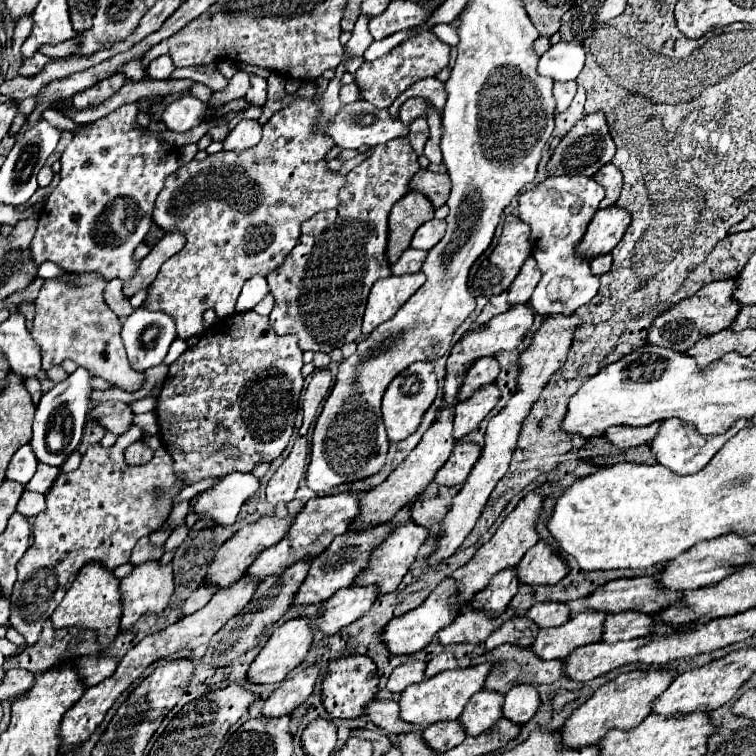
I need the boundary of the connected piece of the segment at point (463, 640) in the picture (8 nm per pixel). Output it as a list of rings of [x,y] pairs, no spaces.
[[[465,604],[457,618],[445,626],[439,634],[437,640],[439,644],[467,644],[467,642],[485,642],[487,636],[501,626],[501,622],[505,622],[507,618],[513,618],[511,610],[507,608],[501,616],[497,618],[489,618],[485,612],[473,610],[469,604]]]

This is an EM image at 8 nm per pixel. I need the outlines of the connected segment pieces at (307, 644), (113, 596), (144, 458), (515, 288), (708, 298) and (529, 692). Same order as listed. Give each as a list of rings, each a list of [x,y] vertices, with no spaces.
[[[295,618],[295,620],[285,622],[283,626],[279,626],[273,632],[273,636],[267,640],[267,644],[261,648],[261,652],[257,654],[257,658],[249,666],[249,672],[247,672],[249,682],[251,684],[277,684],[277,682],[283,682],[285,676],[305,660],[305,656],[311,648],[311,642],[313,642],[313,634],[311,634],[311,626],[309,626],[307,618]]]
[[[99,562],[85,564],[75,578],[75,584],[67,590],[63,602],[53,612],[51,622],[55,628],[69,628],[69,626],[85,626],[95,628],[99,636],[99,644],[107,646],[119,632],[119,616],[121,616],[121,592],[119,592],[119,578],[111,570],[107,570]]]
[[[135,442],[127,448],[125,452],[125,460],[127,464],[145,464],[153,458],[153,450],[145,444],[145,442]]]
[[[527,258],[527,262],[523,264],[521,272],[517,274],[517,278],[513,280],[511,288],[509,288],[509,304],[527,304],[531,298],[531,292],[535,290],[535,284],[539,282],[541,272],[535,264],[535,258]]]
[[[717,280],[717,282],[705,284],[693,296],[689,296],[689,298],[673,304],[665,312],[661,312],[653,320],[653,324],[651,324],[645,340],[649,344],[671,348],[675,352],[689,350],[703,336],[711,336],[711,334],[715,334],[715,332],[725,330],[725,328],[731,326],[731,322],[735,320],[735,316],[739,312],[739,304],[735,302],[733,292],[735,292],[735,282],[733,280]]]
[[[517,684],[505,694],[503,716],[509,718],[511,722],[523,726],[537,712],[539,704],[541,704],[541,700],[539,700],[539,692],[537,692],[535,686]]]

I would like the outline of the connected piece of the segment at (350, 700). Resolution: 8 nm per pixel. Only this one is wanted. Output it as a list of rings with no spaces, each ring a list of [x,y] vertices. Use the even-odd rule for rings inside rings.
[[[343,654],[327,666],[327,674],[321,682],[321,702],[333,718],[359,718],[363,714],[363,704],[375,698],[377,684],[377,668],[369,656]]]

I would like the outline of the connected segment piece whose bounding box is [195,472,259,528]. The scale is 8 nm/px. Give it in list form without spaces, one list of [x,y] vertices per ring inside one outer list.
[[[233,472],[221,482],[199,494],[195,504],[197,518],[211,516],[217,524],[229,528],[235,524],[241,506],[259,490],[259,480],[253,474]]]

